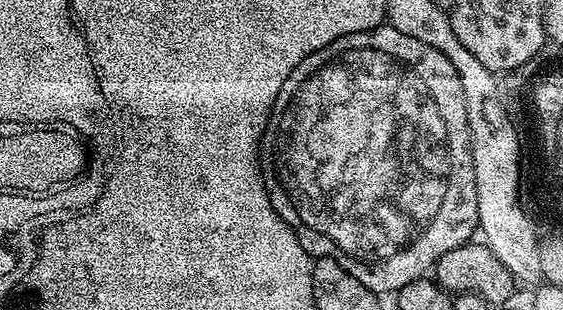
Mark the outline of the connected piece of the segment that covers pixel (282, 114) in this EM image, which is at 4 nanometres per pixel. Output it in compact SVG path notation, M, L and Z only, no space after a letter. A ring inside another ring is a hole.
M382 25L370 31L360 31L339 37L331 41L321 51L308 55L283 81L283 89L279 89L279 97L275 97L273 112L265 126L261 138L261 175L265 178L265 188L271 197L271 205L283 221L299 237L299 245L311 257L317 259L334 259L355 277L367 289L378 293L390 291L396 293L411 281L422 278L434 270L435 264L441 260L443 253L451 253L451 249L459 249L470 242L478 230L476 207L476 181L472 165L472 149L469 144L467 121L467 102L464 100L463 88L459 74L438 49L415 41L412 37L388 25ZM441 127L445 130L445 139L449 142L449 159L453 164L449 167L449 180L445 183L445 192L441 195Z

